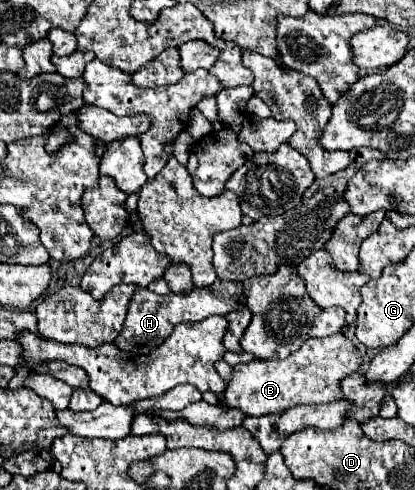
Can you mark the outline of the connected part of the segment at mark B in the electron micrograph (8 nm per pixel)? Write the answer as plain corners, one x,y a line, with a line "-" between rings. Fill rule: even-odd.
342,332
326,338
310,338
298,352
284,360
254,360
250,364
238,364
224,398
230,408
240,408
248,416
284,412
286,408
300,404
336,402
344,398
340,390
342,380
358,372
360,366
362,354

